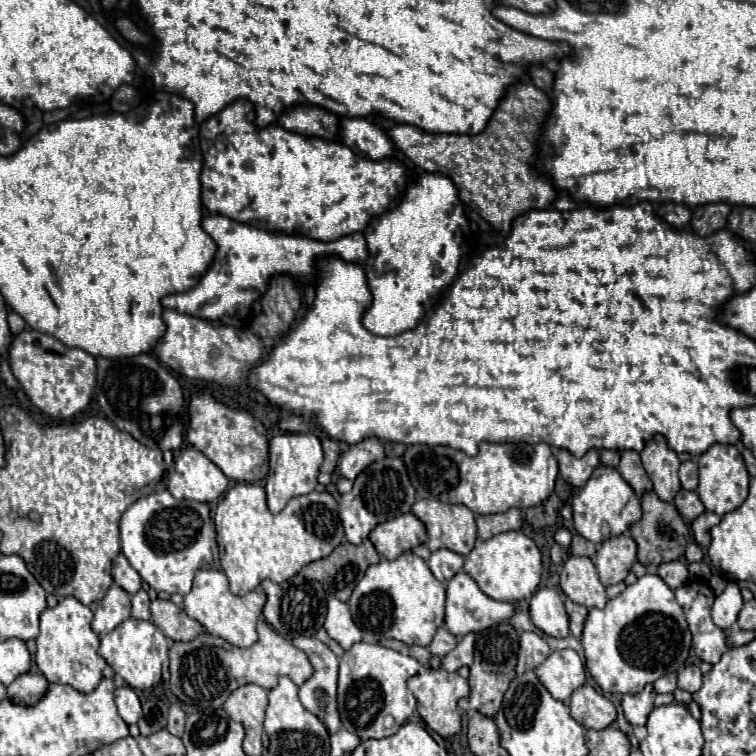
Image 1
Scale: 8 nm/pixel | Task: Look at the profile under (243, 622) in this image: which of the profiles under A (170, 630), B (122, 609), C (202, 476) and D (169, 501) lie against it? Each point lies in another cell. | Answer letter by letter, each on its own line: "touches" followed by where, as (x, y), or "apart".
A: touches (192, 617)
B: apart
C: apart
D: touches (193, 578)

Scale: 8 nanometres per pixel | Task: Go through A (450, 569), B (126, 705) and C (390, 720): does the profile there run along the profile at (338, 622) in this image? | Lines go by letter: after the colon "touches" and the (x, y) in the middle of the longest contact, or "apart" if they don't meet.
A: apart
B: apart
C: touches (351, 646)

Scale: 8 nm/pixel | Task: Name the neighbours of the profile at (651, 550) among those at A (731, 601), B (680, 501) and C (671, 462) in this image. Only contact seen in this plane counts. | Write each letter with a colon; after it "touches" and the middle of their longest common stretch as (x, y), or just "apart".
A: apart
B: touches (680, 513)
C: touches (660, 498)

